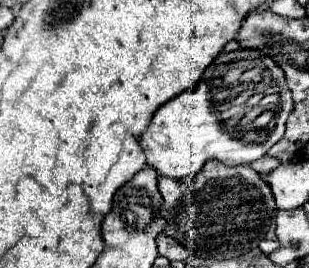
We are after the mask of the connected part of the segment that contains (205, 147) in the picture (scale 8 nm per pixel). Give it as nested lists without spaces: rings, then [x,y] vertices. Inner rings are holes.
[[[199,82],[195,88],[181,92],[179,96],[165,102],[155,114],[149,124],[149,128],[139,136],[139,144],[147,156],[147,164],[157,170],[157,174],[167,178],[189,178],[195,176],[203,164],[211,158],[223,162],[225,166],[239,166],[239,164],[251,164],[253,160],[267,154],[267,150],[279,142],[279,138],[285,134],[285,120],[293,110],[291,98],[279,98],[275,102],[273,120],[267,128],[255,130],[251,134],[245,134],[241,138],[235,138],[235,134],[229,134],[223,124],[217,120],[213,112],[211,92],[207,82]]]

